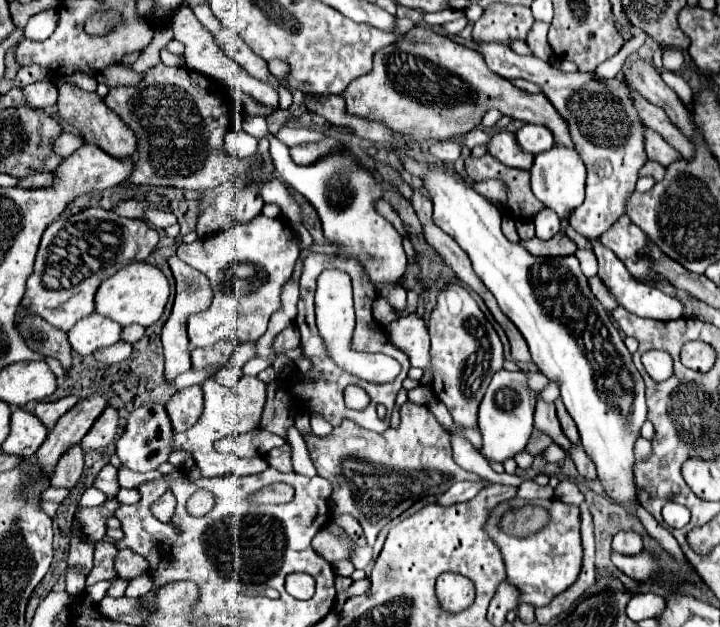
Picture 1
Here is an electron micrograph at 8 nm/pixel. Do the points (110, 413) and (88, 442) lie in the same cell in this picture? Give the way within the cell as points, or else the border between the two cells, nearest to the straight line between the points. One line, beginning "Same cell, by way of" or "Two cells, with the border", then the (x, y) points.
Same cell, by way of (103, 429)

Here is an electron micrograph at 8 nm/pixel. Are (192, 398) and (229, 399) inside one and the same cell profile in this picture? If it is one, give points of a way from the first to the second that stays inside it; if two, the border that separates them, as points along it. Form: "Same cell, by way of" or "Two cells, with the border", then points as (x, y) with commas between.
Two cells, with the border (175, 434), (185, 432), (188, 428), (191, 428), (202, 415), (204, 393), (201, 385)

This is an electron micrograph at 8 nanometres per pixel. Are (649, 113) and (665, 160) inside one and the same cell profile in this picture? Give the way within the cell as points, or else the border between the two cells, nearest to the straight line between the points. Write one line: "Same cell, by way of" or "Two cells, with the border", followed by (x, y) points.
Two cells, with the border (647, 128), (658, 132), (672, 148), (680, 152), (681, 157)

